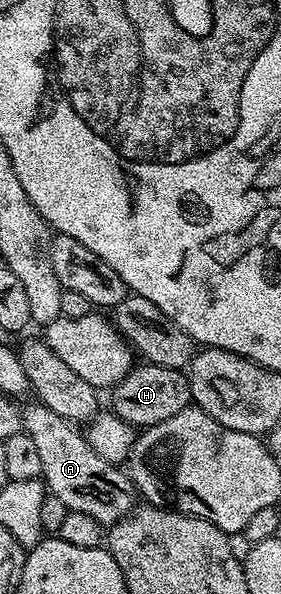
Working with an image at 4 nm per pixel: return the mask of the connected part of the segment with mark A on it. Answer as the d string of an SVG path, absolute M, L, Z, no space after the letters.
M31 402L22 408L22 427L40 453L41 479L49 495L60 498L67 510L88 514L96 522L109 526L135 507L136 489L129 475L119 465L100 458L71 421L60 418L48 406Z

